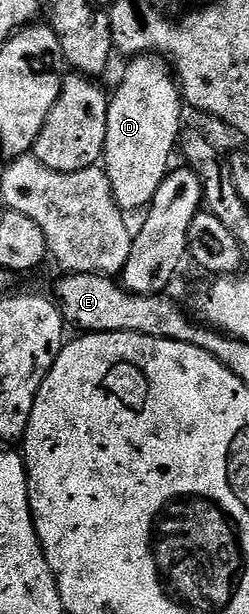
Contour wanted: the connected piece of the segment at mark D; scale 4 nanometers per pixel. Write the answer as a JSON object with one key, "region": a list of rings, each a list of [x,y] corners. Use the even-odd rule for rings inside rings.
{"region":[[[143,53],[130,61],[121,73],[117,90],[109,97],[103,168],[117,206],[123,211],[141,211],[153,201],[159,183],[170,172],[169,160],[175,157],[183,132],[183,98],[174,70],[165,58]]]}

